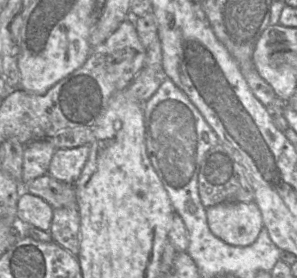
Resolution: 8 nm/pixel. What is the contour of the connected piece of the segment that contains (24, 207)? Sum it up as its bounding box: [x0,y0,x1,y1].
[17,191,53,231]

